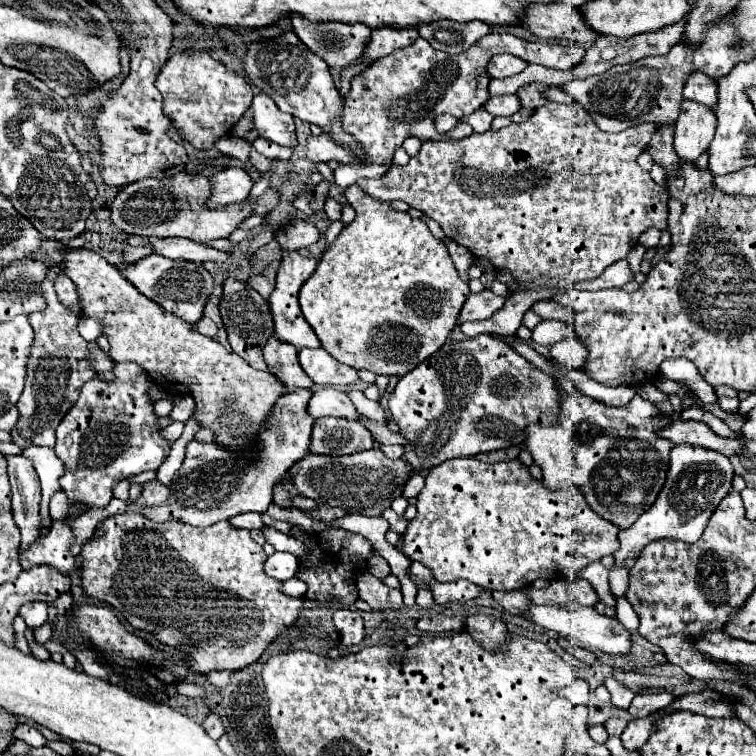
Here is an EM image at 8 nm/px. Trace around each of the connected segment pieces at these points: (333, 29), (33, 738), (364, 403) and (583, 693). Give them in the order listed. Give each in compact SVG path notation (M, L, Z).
M292 14L292 26L294 32L298 34L298 38L318 56L322 58L330 68L346 68L350 64L354 64L364 48L368 46L370 40L370 28L366 24L342 24L342 22L320 22L314 24L308 18L300 16L300 14Z
M22 724L20 728L16 728L16 738L28 742L30 746L46 746L46 738L36 728L32 728L28 724Z
M350 390L348 396L350 396L352 404L356 406L356 410L358 410L362 416L372 418L372 420L376 420L376 422L384 422L384 420L386 420L386 418L384 418L384 410L382 410L382 406L380 406L378 402L368 400L368 398L364 396L362 390Z
M576 678L574 684L570 686L570 704L586 704L588 694L590 694L590 688L588 688L586 680Z

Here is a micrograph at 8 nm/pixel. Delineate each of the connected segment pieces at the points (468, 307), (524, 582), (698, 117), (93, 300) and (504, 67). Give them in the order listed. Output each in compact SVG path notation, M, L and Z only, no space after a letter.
M482 290L480 294L470 294L468 300L464 302L458 322L466 320L484 320L490 318L498 308L502 308L506 302L506 296L496 296L490 290Z
M452 458L452 460L446 460L446 462L442 462L440 466L432 468L426 474L426 484L424 484L424 488L418 494L416 500L418 500L416 502L418 514L416 514L414 520L408 522L408 528L404 532L404 554L410 560L418 560L424 566L428 566L438 582L452 582L452 580L464 578L464 580L470 580L470 582L474 582L474 584L478 584L480 588L486 588L486 590L522 590L522 588L528 588L538 578L554 580L556 576L558 578L576 576L588 564L598 562L604 556L614 554L620 548L620 540L618 540L620 530L616 526L612 526L612 522L600 518L598 514L594 514L594 510L584 500L584 494L580 492L580 488L572 486L570 490L568 488L566 490L550 490L544 484L544 480L534 480L532 474L528 472L528 468L520 460L496 462L496 464L484 464L484 462L478 462L476 458Z
M684 100L680 116L676 120L674 132L674 150L686 162L696 160L704 150L708 150L716 132L716 114L712 108Z
M78 248L78 250L66 250L64 252L64 270L66 276L76 284L78 296L80 296L80 308L82 314L104 320L104 336L110 340L110 356L118 362L136 362L152 374L152 380L172 396L176 394L190 394L196 400L196 412L194 416L202 422L202 426L208 426L216 430L216 442L230 446L232 452L248 452L254 446L256 434L264 422L264 414L274 406L276 398L286 392L286 386L268 370L256 370L252 368L242 356L236 352L226 350L220 342L214 338L208 338L194 330L194 326L170 312L166 312L162 306L158 306L154 300L146 298L142 292L138 292L132 282L128 282L116 266L106 262L98 252Z
M498 54L488 64L488 74L492 78L508 78L514 74L520 74L528 66L526 60L512 56L512 54Z

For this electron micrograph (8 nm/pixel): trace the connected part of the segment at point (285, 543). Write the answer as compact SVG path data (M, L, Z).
M264 526L262 532L266 536L266 542L272 544L276 550L284 550L284 552L296 554L296 558L306 558L310 554L308 546L302 540L298 540L298 538L294 538L290 534L282 534L282 532L278 532L274 528L268 528L268 526Z

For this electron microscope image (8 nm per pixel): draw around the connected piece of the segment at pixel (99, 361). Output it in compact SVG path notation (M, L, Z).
M90 342L90 350L92 350L92 360L94 360L96 372L100 376L104 376L106 380L112 380L112 372L110 372L112 370L112 360L104 352L100 352L100 348L94 346L94 342Z

